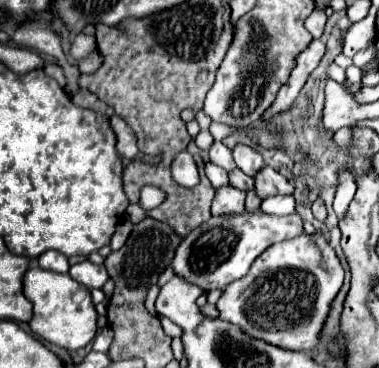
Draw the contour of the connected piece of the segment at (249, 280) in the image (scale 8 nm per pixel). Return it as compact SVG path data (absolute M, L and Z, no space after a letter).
M301 234L269 246L251 266L249 274L229 284L219 302L219 320L239 326L249 338L277 344L285 350L313 350L331 304L343 286L343 266L321 234Z

